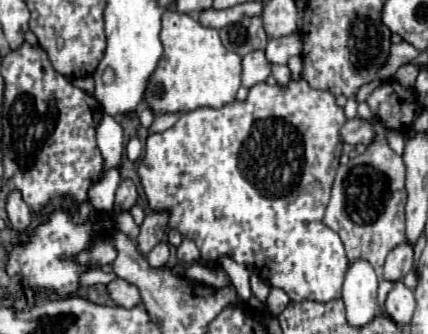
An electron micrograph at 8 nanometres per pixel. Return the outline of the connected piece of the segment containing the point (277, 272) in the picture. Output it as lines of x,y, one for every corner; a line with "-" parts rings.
292,80
286,88
280,88
278,84
268,86
268,84
256,84
254,88
250,88
248,98
244,102
232,102
226,104
220,110
214,108
196,108
192,112
186,112
178,118
178,122
168,128
166,132
160,134
150,134
146,140
146,154
144,160
140,162
138,174
142,178
142,186
144,192
148,196
148,204
154,212
168,212
168,228
178,230
184,238
194,240
194,244
198,244
198,250
202,252
202,260
208,262
216,262
220,256
230,256
234,262
238,264
248,264
250,268
254,268
254,272
266,280
270,286
278,286
282,290
286,290
286,294
290,296
290,300
302,302
302,300
316,300
316,302
328,302
334,298
340,298
342,294
342,276
346,274
346,252
344,252
344,244
340,240
340,236
326,228
322,224
322,216
330,198
330,184
332,184
332,176
334,176
334,168
338,166
340,154
342,154
342,140
340,140
340,128
344,126
346,116
344,110
336,104
336,98
330,92
322,92
322,90
314,90
310,88
304,80

